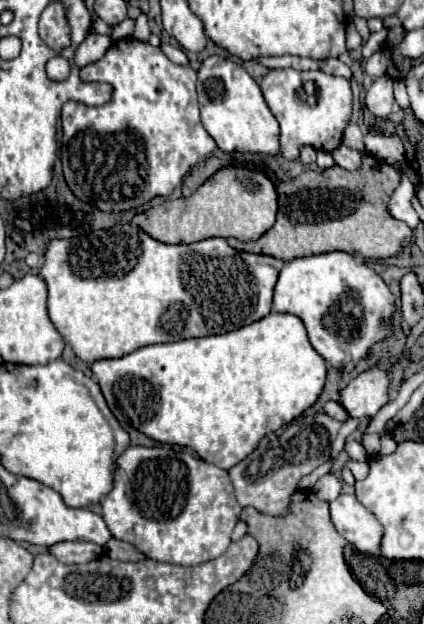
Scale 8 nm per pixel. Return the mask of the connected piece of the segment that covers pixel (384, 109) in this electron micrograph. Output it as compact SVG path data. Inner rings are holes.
M389 76L377 78L365 94L365 106L377 118L387 118L391 114L393 102L395 102L395 98L393 98L393 80Z

